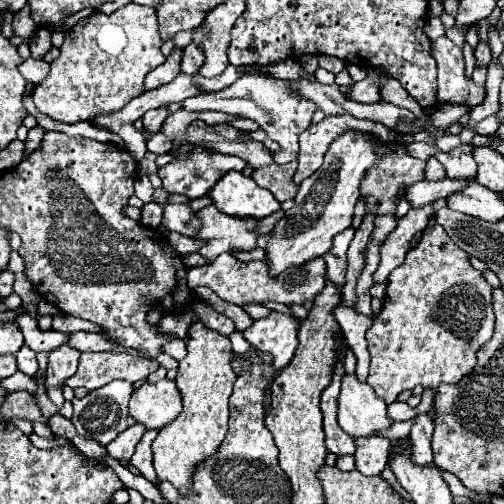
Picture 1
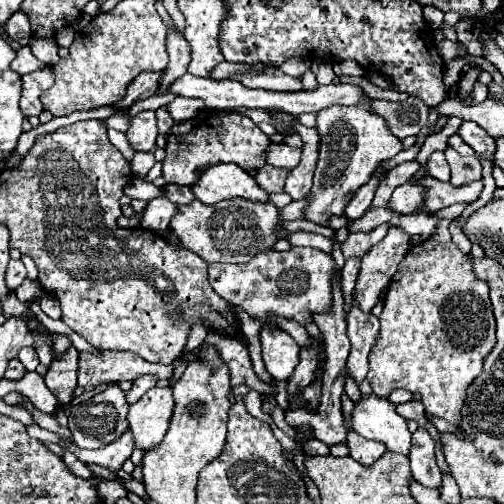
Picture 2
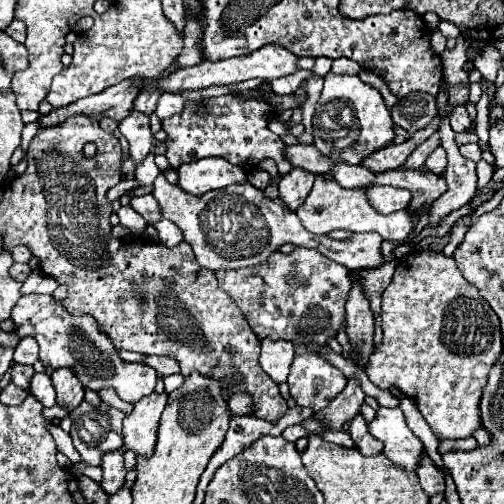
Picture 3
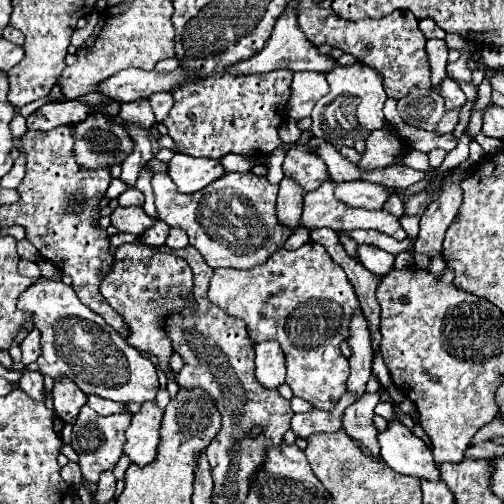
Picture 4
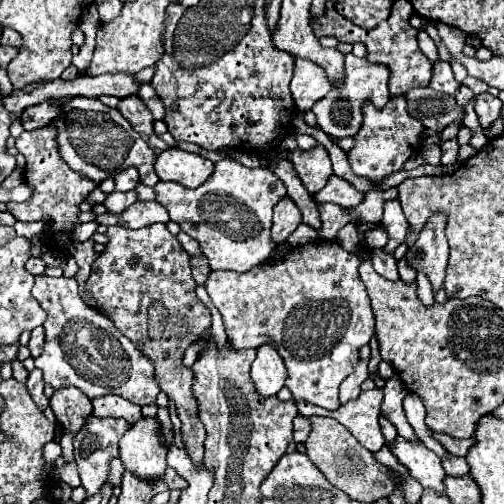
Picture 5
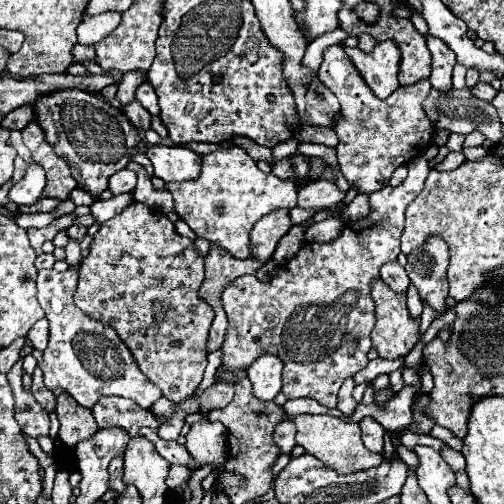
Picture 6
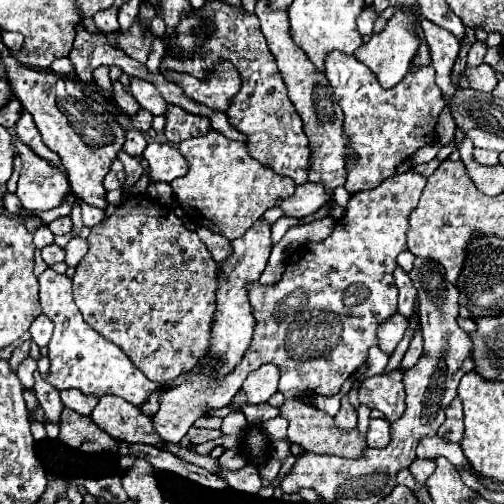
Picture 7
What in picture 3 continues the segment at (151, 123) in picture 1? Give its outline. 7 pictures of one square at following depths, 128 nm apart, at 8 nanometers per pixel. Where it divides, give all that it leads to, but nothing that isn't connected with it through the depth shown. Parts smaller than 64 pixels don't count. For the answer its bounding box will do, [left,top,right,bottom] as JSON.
[118,112,154,164]

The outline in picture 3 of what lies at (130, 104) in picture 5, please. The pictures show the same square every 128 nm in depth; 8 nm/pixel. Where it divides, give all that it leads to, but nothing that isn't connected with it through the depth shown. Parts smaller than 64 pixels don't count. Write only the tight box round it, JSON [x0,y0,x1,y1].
[134,88,162,116]

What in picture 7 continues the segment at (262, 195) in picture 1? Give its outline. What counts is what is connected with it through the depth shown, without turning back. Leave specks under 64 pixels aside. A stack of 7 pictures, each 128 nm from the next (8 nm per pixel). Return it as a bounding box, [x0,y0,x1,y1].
[142,142,188,182]

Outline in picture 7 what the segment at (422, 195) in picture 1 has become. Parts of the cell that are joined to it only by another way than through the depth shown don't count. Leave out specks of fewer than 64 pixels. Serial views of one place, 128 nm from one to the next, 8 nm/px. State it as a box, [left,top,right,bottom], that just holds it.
[276,182,332,218]

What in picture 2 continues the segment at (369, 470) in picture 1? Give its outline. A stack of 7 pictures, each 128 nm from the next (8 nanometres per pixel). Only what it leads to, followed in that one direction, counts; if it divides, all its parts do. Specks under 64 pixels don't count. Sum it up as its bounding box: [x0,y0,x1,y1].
[348,432,384,464]

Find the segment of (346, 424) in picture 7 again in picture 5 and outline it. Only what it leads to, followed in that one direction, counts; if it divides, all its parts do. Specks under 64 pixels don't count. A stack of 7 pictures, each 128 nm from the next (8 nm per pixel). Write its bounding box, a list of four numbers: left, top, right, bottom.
[340,362,368,404]

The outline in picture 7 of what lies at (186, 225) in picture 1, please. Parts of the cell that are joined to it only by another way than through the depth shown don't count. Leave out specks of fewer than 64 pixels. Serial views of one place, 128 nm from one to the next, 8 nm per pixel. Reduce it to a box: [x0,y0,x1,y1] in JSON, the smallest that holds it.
[82,204,104,228]

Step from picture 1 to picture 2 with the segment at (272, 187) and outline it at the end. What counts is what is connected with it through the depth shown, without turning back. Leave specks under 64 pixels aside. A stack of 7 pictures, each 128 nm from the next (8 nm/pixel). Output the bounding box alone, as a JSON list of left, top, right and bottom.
[256,164,288,192]

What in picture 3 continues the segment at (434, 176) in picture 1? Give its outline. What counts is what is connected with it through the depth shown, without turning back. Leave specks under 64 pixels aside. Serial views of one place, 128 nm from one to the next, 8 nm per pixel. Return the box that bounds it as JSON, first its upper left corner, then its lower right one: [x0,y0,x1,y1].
[426,146,446,174]

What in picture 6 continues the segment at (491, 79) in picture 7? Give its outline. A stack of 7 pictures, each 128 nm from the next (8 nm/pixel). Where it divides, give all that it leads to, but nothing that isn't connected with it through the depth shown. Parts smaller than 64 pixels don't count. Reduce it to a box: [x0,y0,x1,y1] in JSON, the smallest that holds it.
[470,82,496,102]

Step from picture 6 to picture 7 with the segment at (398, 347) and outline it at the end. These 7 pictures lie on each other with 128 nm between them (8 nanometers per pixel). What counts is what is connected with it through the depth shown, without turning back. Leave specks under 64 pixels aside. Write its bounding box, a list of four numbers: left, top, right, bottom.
[378,314,408,354]

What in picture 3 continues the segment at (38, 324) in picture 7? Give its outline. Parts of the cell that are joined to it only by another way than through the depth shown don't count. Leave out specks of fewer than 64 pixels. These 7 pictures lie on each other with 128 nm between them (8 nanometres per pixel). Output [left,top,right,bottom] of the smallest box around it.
[14,336,38,366]

